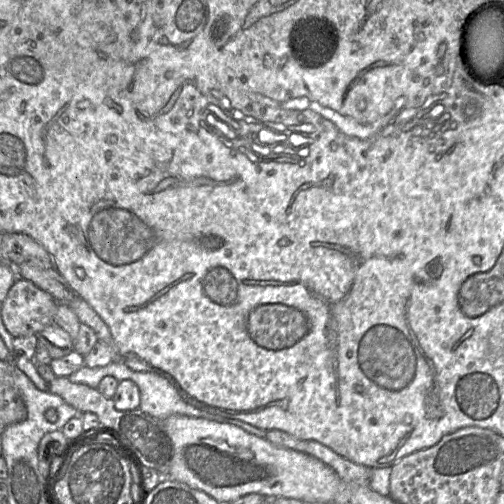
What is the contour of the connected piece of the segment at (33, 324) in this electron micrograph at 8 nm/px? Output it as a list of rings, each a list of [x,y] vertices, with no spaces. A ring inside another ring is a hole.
[[[17,277],[9,289],[1,306],[1,317],[5,328],[13,337],[38,334],[54,323],[57,302],[48,292],[36,286],[33,282]]]

